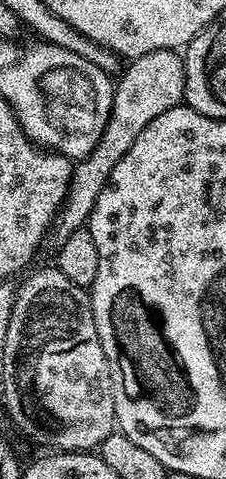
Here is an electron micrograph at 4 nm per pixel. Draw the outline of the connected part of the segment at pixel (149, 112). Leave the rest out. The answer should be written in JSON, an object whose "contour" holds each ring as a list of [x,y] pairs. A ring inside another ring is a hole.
{"contour":[[[155,49],[151,53],[143,53],[126,67],[129,68],[126,71],[124,68],[120,72],[113,88],[113,108],[99,145],[91,151],[86,159],[80,160],[74,166],[73,180],[69,182],[69,192],[64,205],[57,212],[55,220],[55,235],[57,231],[58,240],[65,240],[68,235],[82,230],[88,224],[89,215],[95,209],[95,201],[99,201],[99,193],[103,193],[103,189],[107,185],[111,169],[115,169],[115,165],[119,165],[123,153],[127,153],[127,149],[131,149],[131,145],[135,145],[135,137],[139,137],[139,133],[143,133],[143,129],[147,129],[147,125],[151,125],[151,121],[155,121],[155,117],[159,117],[159,113],[167,113],[167,109],[182,106],[185,98],[185,60],[176,50]]]}

